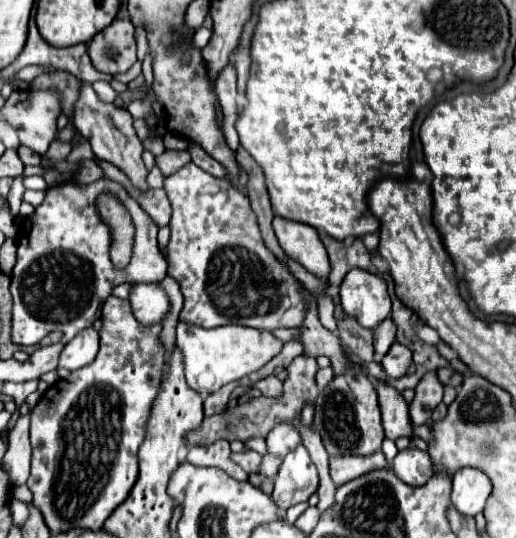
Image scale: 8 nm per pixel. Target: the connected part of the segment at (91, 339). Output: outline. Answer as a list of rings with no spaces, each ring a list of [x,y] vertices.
[[[87,327],[65,345],[59,359],[59,367],[65,367],[69,371],[81,369],[95,359],[97,349],[99,349],[99,333],[93,327]]]

